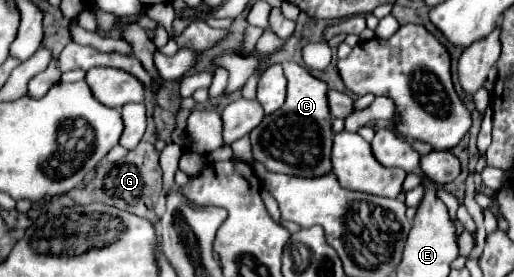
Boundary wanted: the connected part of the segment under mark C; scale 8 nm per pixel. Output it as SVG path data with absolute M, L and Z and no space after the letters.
M284 62L284 76L288 76L288 94L286 102L280 110L276 110L270 116L264 116L264 120L256 126L254 132L250 132L252 148L254 148L254 162L262 162L270 172L282 172L282 174L298 174L302 178L316 178L322 174L332 172L330 152L332 152L332 116L328 106L328 84L308 74L302 66L296 62Z

